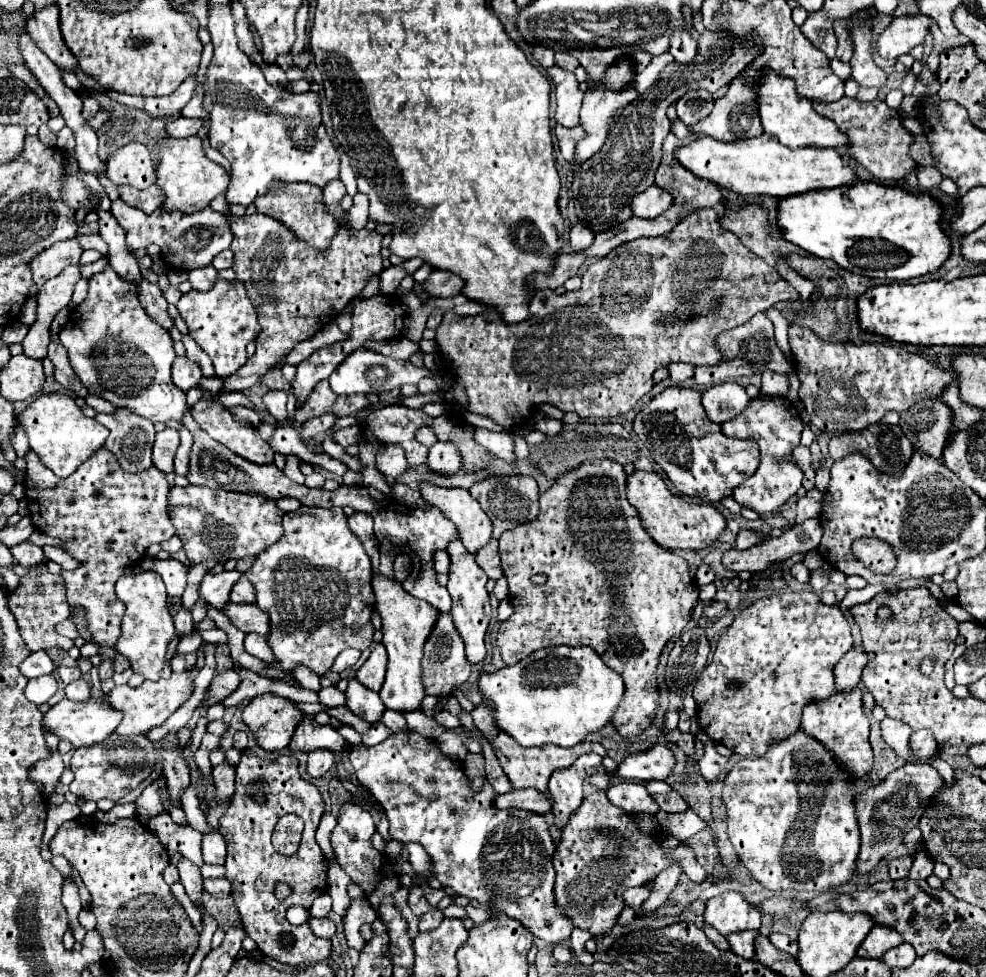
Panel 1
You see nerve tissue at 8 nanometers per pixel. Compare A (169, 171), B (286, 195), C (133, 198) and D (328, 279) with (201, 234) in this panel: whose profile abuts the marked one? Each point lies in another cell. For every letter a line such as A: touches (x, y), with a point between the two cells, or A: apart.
A: touches (183, 212)
B: apart
C: touches (138, 207)
D: touches (230, 229)

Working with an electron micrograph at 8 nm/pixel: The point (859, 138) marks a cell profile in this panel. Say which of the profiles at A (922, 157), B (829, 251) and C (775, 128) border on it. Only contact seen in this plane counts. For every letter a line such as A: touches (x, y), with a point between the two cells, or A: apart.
A: touches (909, 153)
B: touches (887, 183)
C: touches (834, 123)

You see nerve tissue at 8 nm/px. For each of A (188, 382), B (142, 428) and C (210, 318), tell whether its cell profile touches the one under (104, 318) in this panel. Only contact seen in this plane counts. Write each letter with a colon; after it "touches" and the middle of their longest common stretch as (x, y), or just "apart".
A: touches (172, 378)
B: touches (136, 413)
C: apart

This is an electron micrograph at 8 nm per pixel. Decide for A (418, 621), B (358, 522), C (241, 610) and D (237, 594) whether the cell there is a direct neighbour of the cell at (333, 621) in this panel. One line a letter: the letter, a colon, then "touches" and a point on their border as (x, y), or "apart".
A: touches (372, 591)
B: touches (360, 543)
C: touches (266, 615)
D: touches (252, 585)

